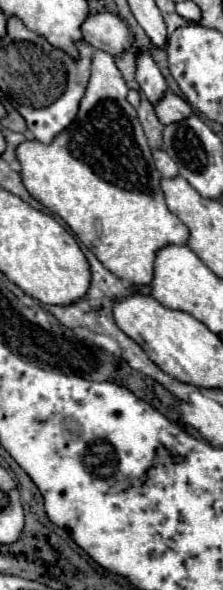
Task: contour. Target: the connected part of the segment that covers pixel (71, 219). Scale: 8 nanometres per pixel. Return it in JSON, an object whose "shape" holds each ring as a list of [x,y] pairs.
{"shape":[[[97,50],[93,56],[93,68],[89,86],[81,100],[79,112],[69,128],[65,128],[51,144],[37,140],[25,140],[17,146],[17,160],[21,164],[21,178],[29,194],[39,200],[51,214],[63,218],[73,234],[111,270],[117,278],[135,286],[145,286],[153,278],[155,252],[165,244],[185,244],[189,238],[187,226],[169,212],[163,192],[159,188],[161,172],[155,168],[151,148],[139,124],[135,108],[127,102],[127,84],[115,66],[111,54]]]}

